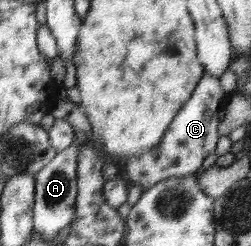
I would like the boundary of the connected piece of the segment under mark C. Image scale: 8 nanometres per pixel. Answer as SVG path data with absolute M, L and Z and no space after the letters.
M211 75L203 76L193 89L191 98L183 104L183 108L179 109L167 127L160 143L144 155L126 158L125 172L129 176L129 182L141 186L142 192L145 192L167 178L200 172L203 160L215 150L219 140L220 136L217 133L217 126L220 123L219 113L224 109L227 100L219 84L219 78Z

